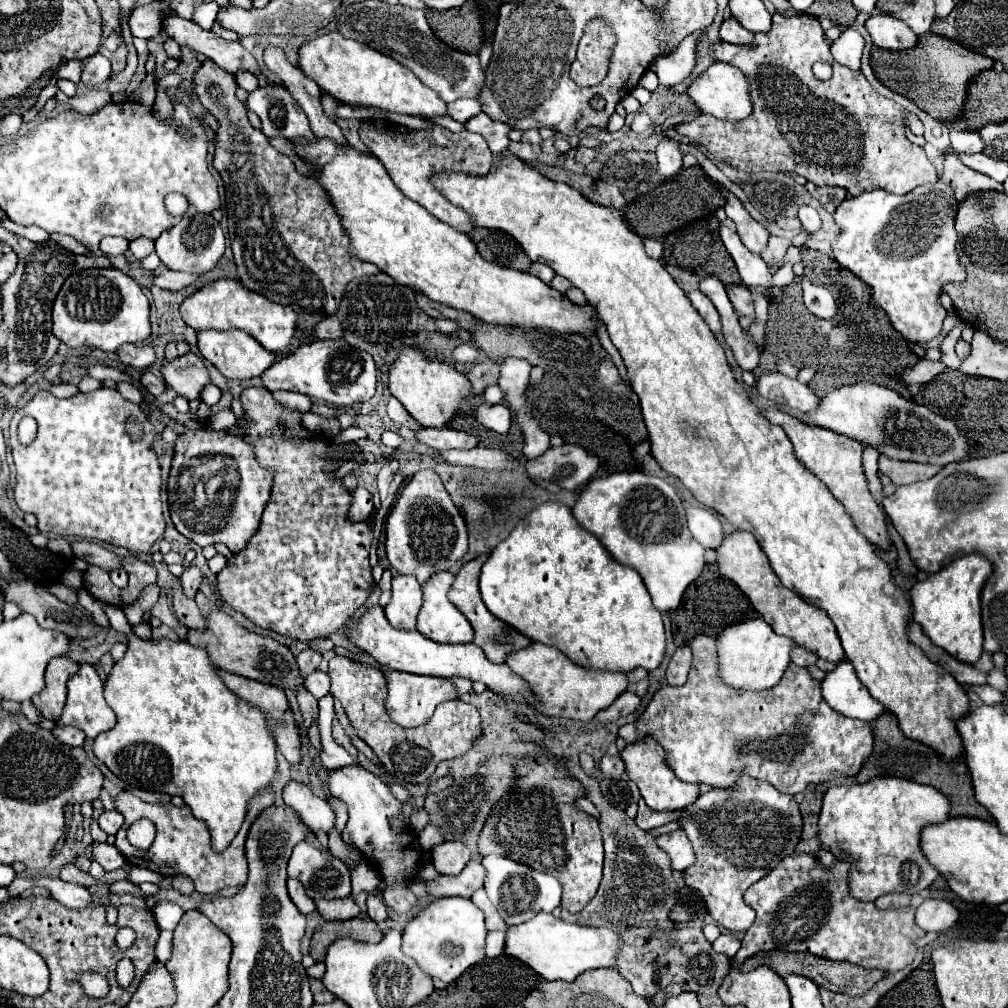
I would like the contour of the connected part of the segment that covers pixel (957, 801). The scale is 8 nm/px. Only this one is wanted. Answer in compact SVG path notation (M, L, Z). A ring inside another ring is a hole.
M887 710L877 720L871 722L871 728L875 734L875 746L873 746L871 756L867 758L867 762L863 764L863 768L857 774L857 778L855 778L857 782L863 784L863 782L869 782L871 778L877 778L877 776L893 776L893 778L905 778L905 780L929 784L949 798L951 816L975 816L981 820L989 820L987 808L981 806L973 796L971 776L969 776L969 770L963 760L945 762L929 746L925 746L917 740L905 738L897 726L895 716L891 716L891 712L887 712Z

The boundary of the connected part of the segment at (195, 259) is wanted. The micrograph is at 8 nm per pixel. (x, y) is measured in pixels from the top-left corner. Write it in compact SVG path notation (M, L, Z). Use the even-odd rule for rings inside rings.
M197 214L191 220L189 218L181 218L179 224L175 224L169 230L165 230L157 238L155 250L157 250L159 258L161 258L161 262L169 270L203 274L203 272L213 270L215 264L219 262L219 258L223 256L223 252L225 252L225 236L223 236L223 230L221 230L219 222L211 214Z

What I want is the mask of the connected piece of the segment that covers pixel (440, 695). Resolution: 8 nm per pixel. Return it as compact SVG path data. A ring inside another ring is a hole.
M381 666L381 670L385 676L385 684L387 684L387 700L385 700L387 714L395 724L399 724L403 728L417 728L421 724L427 724L431 720L437 704L459 698L457 688L453 686L451 680L437 678L437 676L405 674L405 672L397 672L393 668L385 668L385 666Z

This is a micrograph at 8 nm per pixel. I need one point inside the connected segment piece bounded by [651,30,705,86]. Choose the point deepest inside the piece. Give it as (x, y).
(671, 69)

